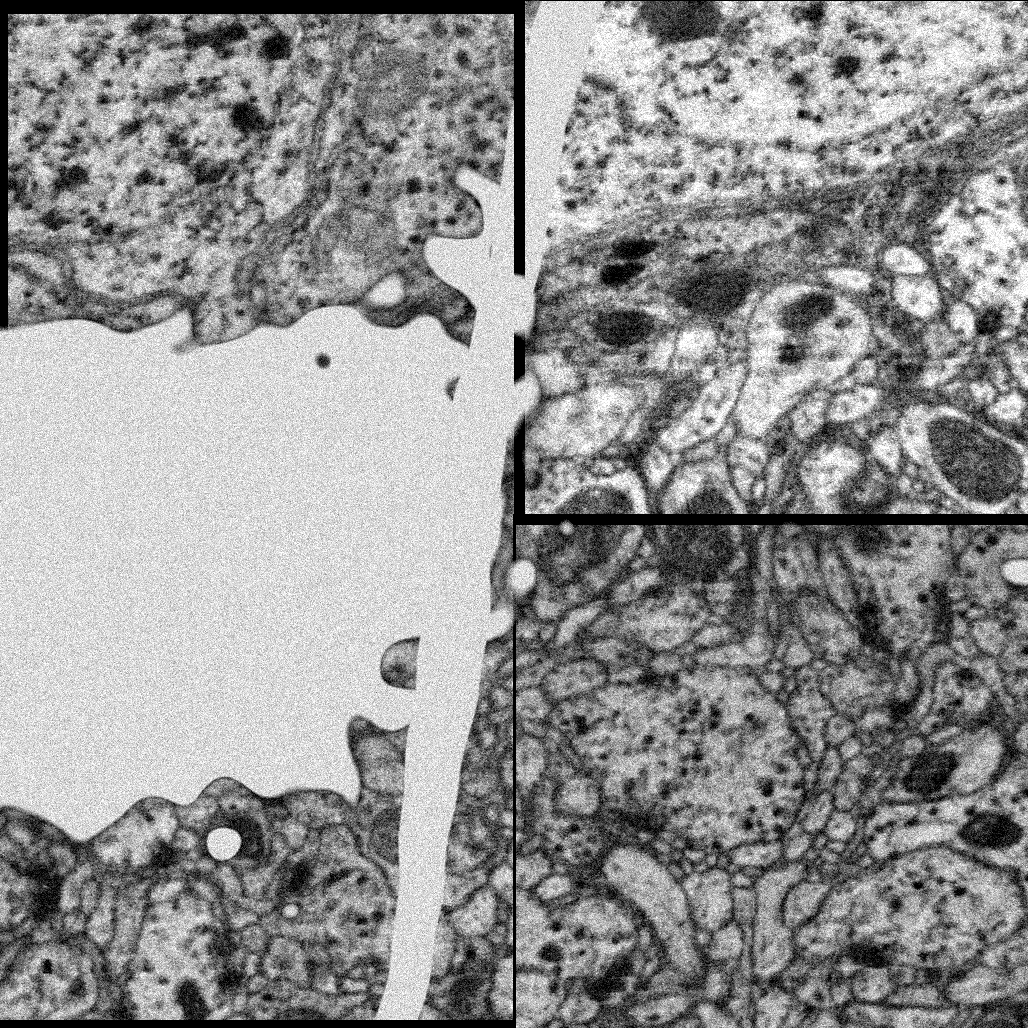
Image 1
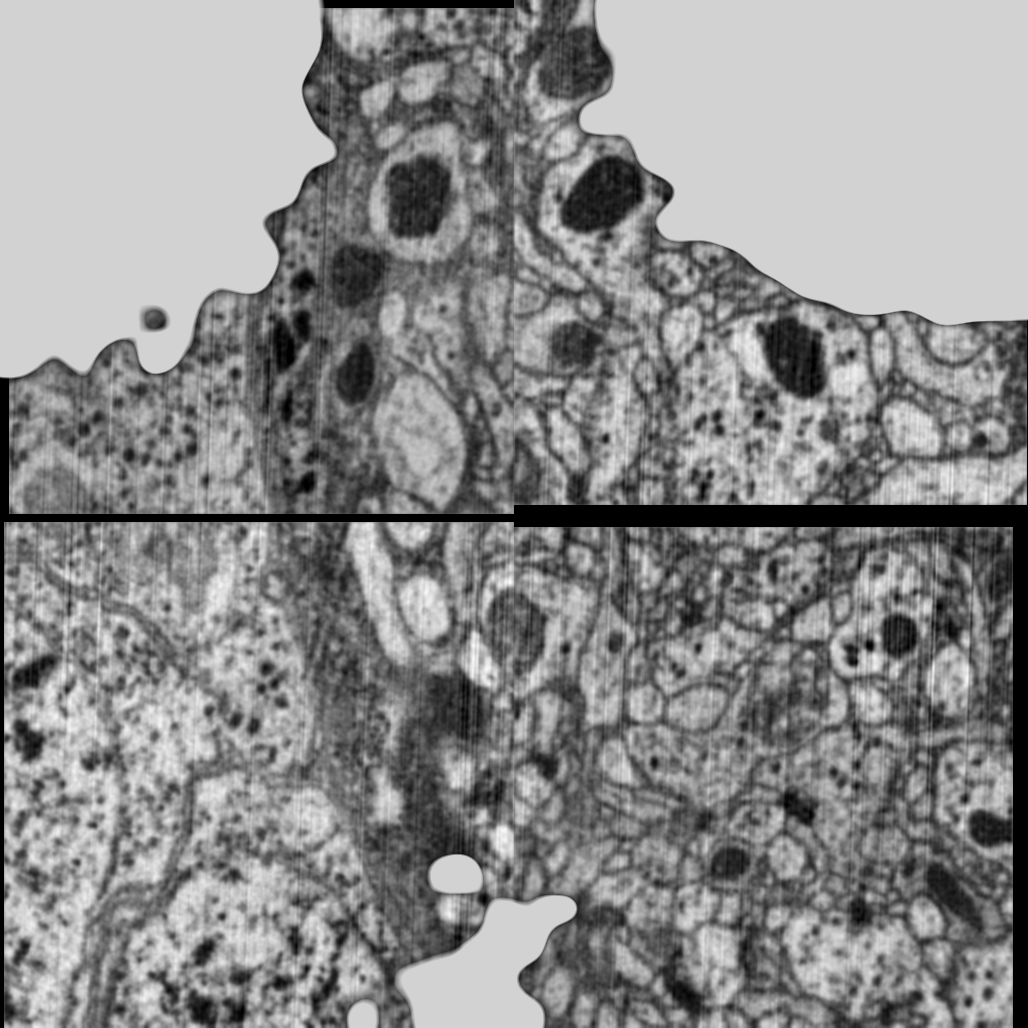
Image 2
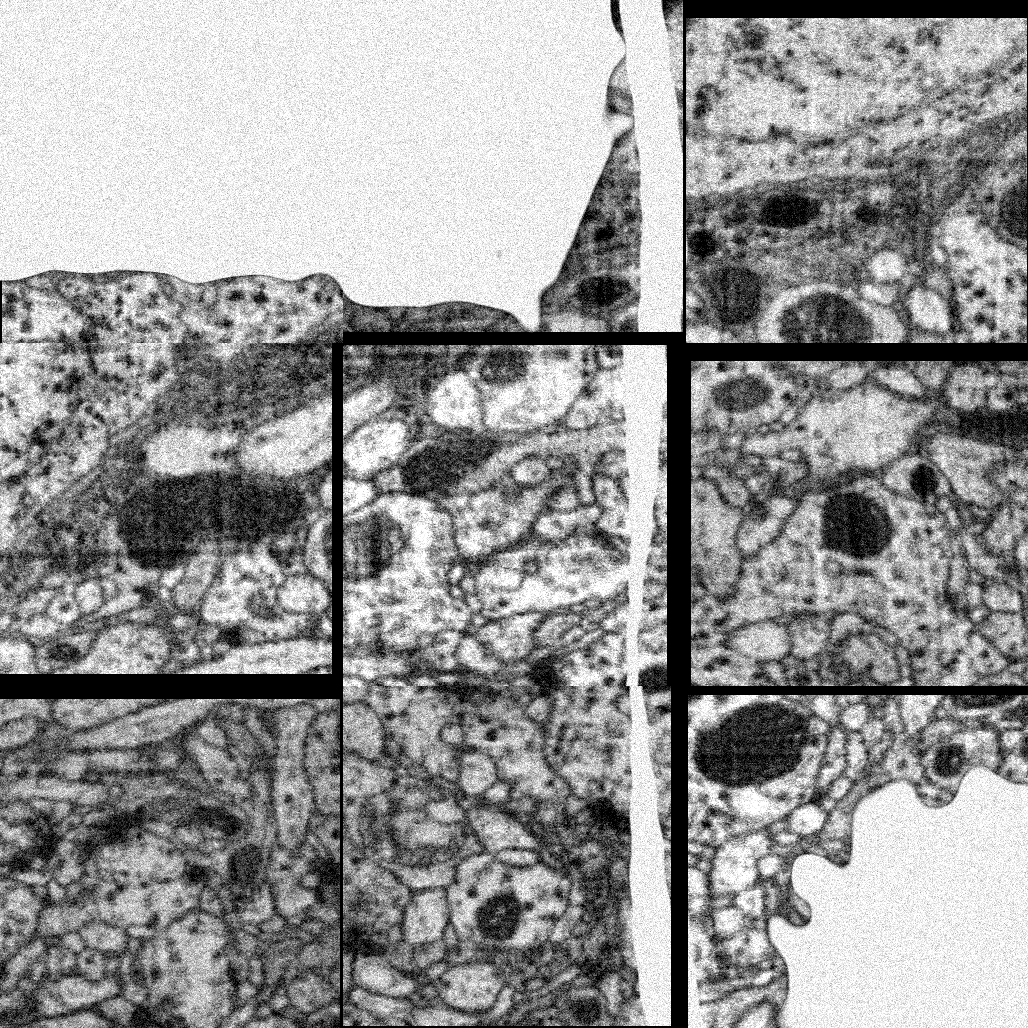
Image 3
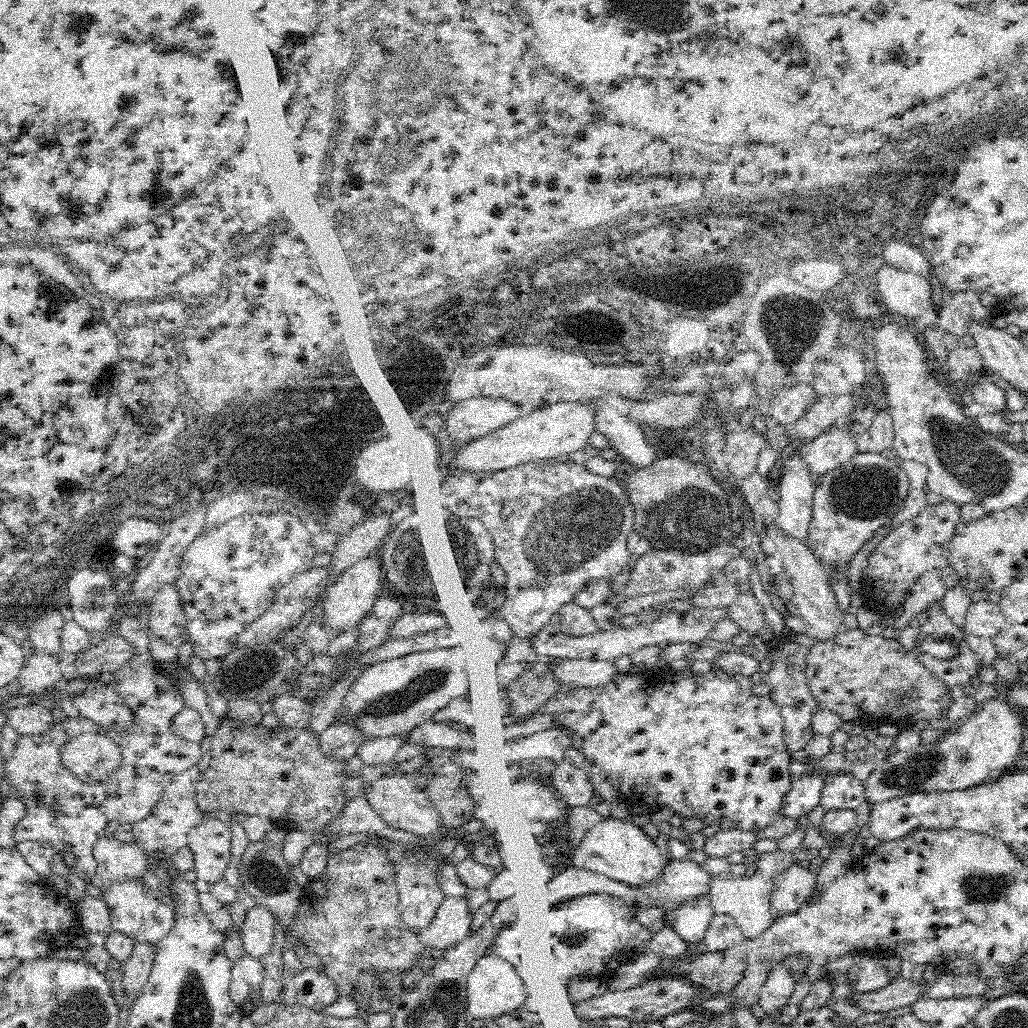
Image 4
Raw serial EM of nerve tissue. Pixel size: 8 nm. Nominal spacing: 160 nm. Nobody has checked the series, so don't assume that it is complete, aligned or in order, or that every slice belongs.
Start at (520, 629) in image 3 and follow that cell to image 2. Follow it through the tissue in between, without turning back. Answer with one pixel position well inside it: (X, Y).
(648, 572)

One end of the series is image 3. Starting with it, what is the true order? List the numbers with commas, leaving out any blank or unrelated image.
3, 2, 1, 4

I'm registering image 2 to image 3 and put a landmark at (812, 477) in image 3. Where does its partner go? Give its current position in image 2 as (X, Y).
(539, 224)

